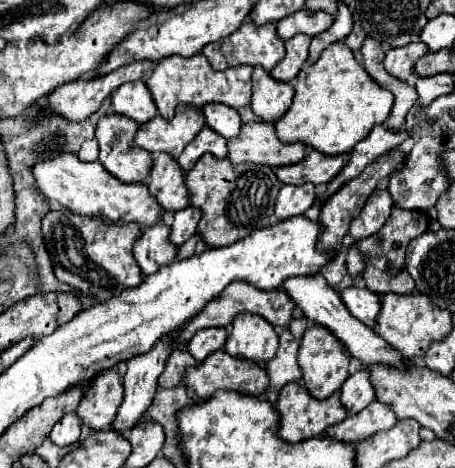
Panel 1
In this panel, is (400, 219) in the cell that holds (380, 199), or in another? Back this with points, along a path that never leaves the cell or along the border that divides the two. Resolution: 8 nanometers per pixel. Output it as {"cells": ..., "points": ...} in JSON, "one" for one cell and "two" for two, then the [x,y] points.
{"cells":"two","points":[[355,241],[361,241],[378,233],[390,218],[391,210],[394,206]]}

